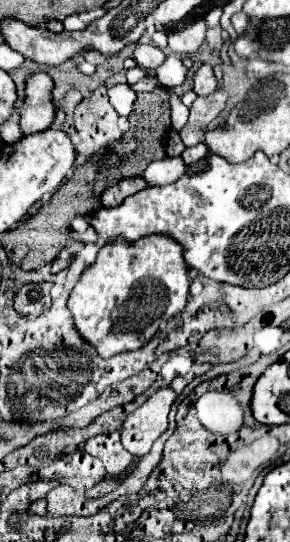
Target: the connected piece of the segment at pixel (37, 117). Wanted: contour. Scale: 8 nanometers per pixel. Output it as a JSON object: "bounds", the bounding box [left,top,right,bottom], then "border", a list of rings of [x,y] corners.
{"bounds":[20,73,56,135],"border":[[[34,73],[24,83],[24,101],[20,105],[20,129],[24,135],[48,131],[56,119],[52,99],[54,79],[46,73]]]}

